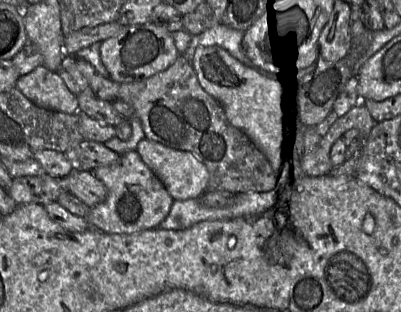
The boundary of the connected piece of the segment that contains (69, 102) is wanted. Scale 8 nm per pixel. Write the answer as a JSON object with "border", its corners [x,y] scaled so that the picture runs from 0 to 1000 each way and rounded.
{"border":[[[107,208],[50,244],[40,282],[102,346],[165,365],[195,359],[192,308],[170,285],[142,231],[125,228]]]}

